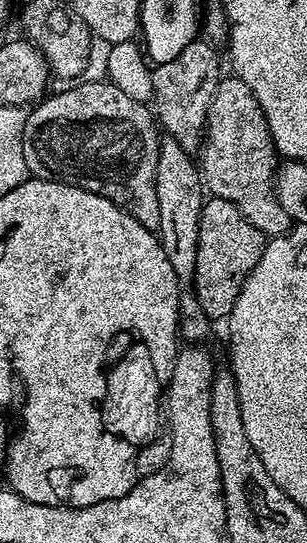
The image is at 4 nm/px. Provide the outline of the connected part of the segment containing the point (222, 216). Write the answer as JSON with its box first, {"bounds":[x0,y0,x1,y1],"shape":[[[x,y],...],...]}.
{"bounds":[191,197,267,321],"shape":[[[212,197],[204,200],[199,217],[199,253],[195,257],[195,273],[191,290],[197,296],[203,313],[210,321],[228,320],[229,314],[235,309],[235,301],[239,297],[243,285],[249,281],[251,269],[255,269],[259,257],[266,254],[265,243],[267,243],[267,237],[264,233],[255,229],[255,225],[251,225],[251,221],[247,221],[247,217],[243,217],[241,210],[235,205],[231,205],[231,201]]]}

